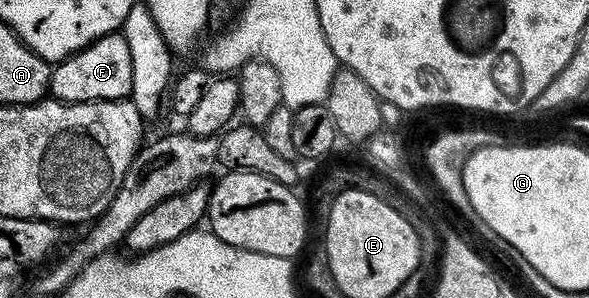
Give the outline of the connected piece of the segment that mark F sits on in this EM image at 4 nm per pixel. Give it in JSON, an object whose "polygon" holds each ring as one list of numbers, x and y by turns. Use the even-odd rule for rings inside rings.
{"polygon":[[105,34,91,46,85,46,71,58,65,58,50,71,50,94,59,102,111,102,117,98,129,99,134,87,132,52,128,50,125,34]]}

